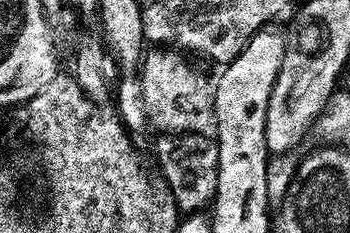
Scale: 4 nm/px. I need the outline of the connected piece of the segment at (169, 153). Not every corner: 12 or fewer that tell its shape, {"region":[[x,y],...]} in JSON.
{"region":[[160,134],[159,177],[184,216],[207,211],[218,188],[219,145]]}

